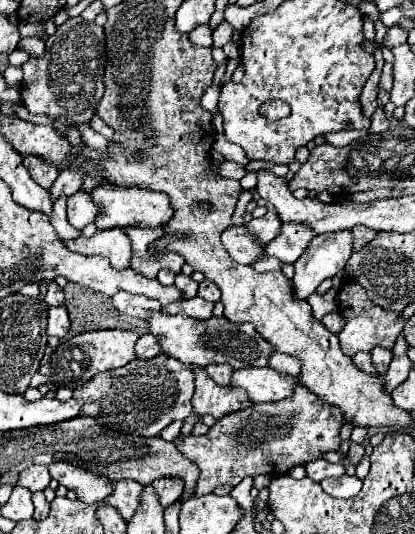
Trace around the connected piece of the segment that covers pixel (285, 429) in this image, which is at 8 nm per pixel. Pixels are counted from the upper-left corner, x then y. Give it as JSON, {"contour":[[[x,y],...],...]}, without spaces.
{"contour":[[[304,385],[296,387],[296,393],[288,401],[276,405],[254,403],[252,409],[230,413],[224,421],[218,421],[204,437],[176,437],[178,451],[200,467],[200,477],[194,487],[194,495],[208,495],[218,485],[238,485],[248,475],[284,475],[296,465],[306,465],[318,459],[326,451],[340,447],[340,427],[344,417],[340,409],[320,401]]]}

